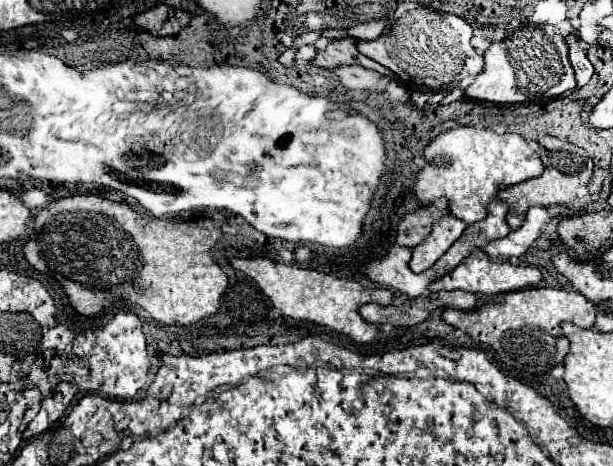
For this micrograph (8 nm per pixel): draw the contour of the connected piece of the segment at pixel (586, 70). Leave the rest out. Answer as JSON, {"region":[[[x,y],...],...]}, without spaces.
{"region":[[[586,61],[586,63],[582,64],[582,67],[573,67],[573,69],[577,81],[576,88],[579,89],[583,84],[586,84],[591,79],[593,75],[593,66],[591,66],[589,61]]]}

